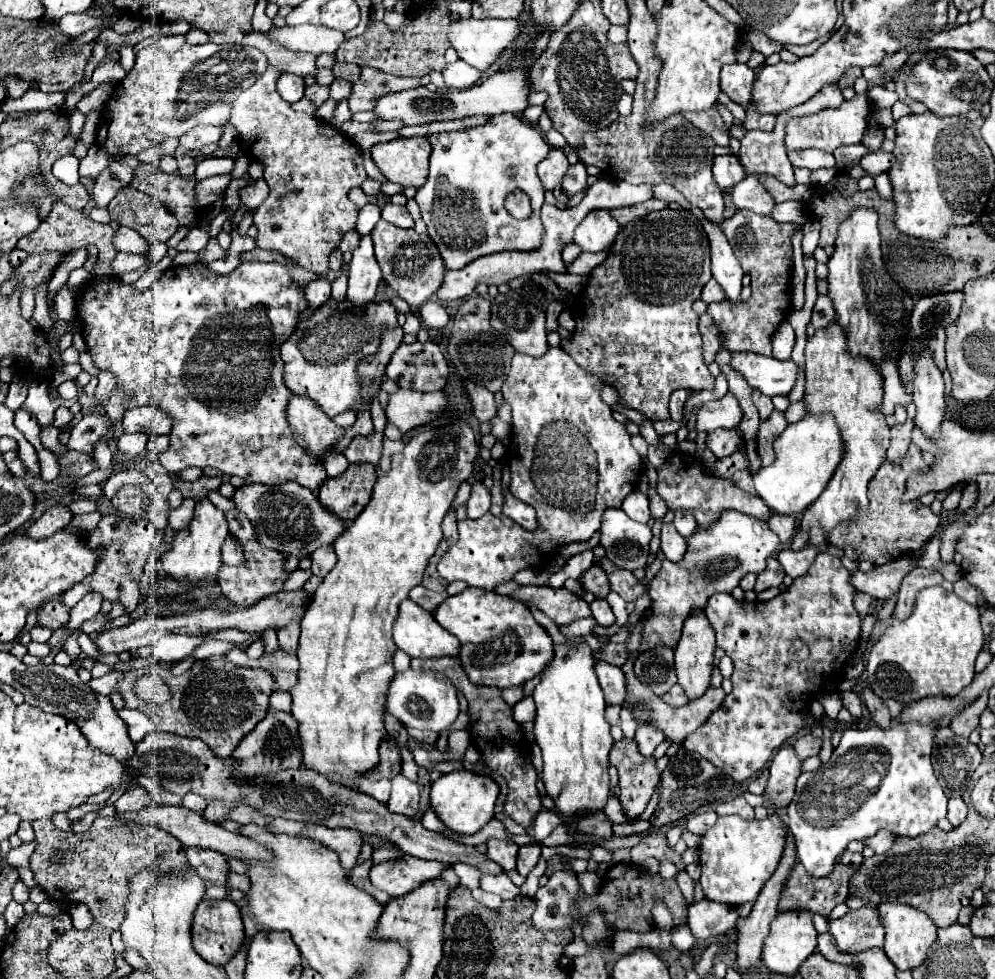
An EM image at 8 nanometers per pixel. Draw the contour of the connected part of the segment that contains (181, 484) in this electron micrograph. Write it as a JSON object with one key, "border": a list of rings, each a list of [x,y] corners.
{"border":[[[202,476],[202,478],[196,480],[196,482],[184,482],[184,480],[178,480],[178,482],[176,482],[176,488],[182,492],[184,498],[204,500],[204,498],[208,496],[208,492],[218,490],[220,484],[222,484],[220,478],[208,478],[208,476]]]}

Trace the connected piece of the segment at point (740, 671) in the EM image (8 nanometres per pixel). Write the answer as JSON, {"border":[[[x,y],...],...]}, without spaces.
{"border":[[[820,552],[808,574],[796,578],[794,584],[774,600],[748,604],[736,602],[730,594],[718,592],[708,598],[704,612],[716,632],[716,644],[724,648],[734,662],[734,690],[708,720],[684,740],[684,748],[708,758],[736,782],[744,782],[754,776],[786,740],[806,726],[802,714],[808,700],[802,700],[802,696],[824,692],[824,688],[832,690],[842,680],[844,668],[852,660],[860,640],[860,616],[854,608],[854,586],[850,584],[850,572],[842,566],[840,558]]]}

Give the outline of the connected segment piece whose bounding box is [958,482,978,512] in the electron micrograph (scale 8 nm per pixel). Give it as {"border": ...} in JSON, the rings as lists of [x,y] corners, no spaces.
{"border":[[[974,482],[968,484],[968,486],[964,488],[964,492],[962,492],[962,500],[960,500],[960,506],[958,506],[960,512],[966,512],[966,510],[974,504],[974,500],[976,500],[976,490],[978,490],[978,486],[976,486]]]}

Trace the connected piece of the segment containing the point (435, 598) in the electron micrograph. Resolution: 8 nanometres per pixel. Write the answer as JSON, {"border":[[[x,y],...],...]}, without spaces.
{"border":[[[416,586],[410,590],[410,600],[414,600],[420,608],[432,612],[436,606],[440,606],[440,602],[444,602],[448,598],[446,592],[432,592],[424,586]]]}

